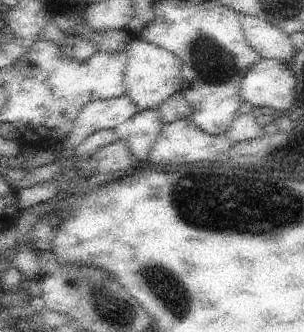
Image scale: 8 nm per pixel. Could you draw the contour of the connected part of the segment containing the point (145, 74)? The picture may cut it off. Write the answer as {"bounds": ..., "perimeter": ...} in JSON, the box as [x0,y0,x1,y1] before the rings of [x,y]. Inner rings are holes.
{"bounds":[124,35,183,111],"perimeter":[[[133,35],[126,50],[128,65],[124,72],[126,95],[139,111],[158,109],[170,96],[181,90],[183,84],[181,62],[172,52]]]}

